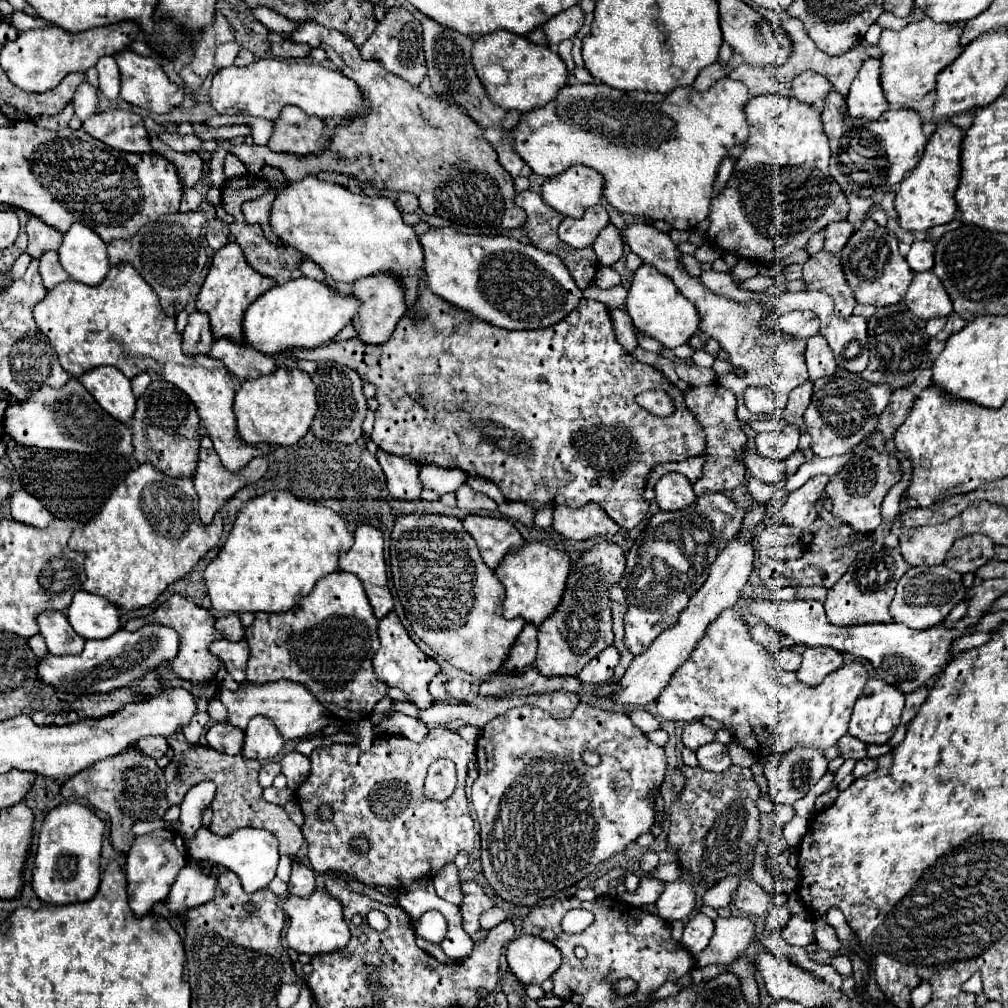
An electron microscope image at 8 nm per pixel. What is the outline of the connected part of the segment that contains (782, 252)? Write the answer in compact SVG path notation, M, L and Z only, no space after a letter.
M758 95L746 105L746 119L750 125L750 137L742 155L736 159L734 173L726 189L712 199L708 237L724 251L736 253L744 259L758 259L768 265L778 265L778 261L786 255L804 249L808 239L822 231L828 223L846 219L848 203L840 185L828 177L830 147L822 129L820 111L816 111L812 105L796 101L794 97Z

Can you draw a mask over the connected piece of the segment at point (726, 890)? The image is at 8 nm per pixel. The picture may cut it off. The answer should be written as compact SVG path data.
M728 877L724 881L720 881L718 885L714 885L712 889L708 889L702 897L704 905L710 905L712 909L720 909L720 907L728 907L732 901L732 891L736 891L738 887L738 879L736 877Z

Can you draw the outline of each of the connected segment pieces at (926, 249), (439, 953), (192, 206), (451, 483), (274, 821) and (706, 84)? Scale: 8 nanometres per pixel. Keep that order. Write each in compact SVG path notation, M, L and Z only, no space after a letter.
M914 241L906 261L912 271L928 271L934 265L934 245L930 241Z
M416 936L416 944L421 949L425 950L426 952L430 953L432 956L436 957L442 963L450 963L453 962L450 958L448 958L445 953L443 952L440 944L432 944L423 938Z
M184 189L182 201L180 201L180 213L188 213L188 211L196 211L202 203L202 195L196 189Z
M424 465L424 467L420 467L420 483L424 489L430 489L438 495L454 493L466 483L466 473L460 469L444 469L444 467Z
M182 731L174 733L168 739L168 745L176 751L176 755L182 757L182 775L174 775L174 779L166 779L166 799L170 805L180 805L184 799L184 793L200 783L200 781L214 781L216 783L216 798L214 798L211 808L213 812L212 821L209 829L216 835L230 835L232 831L240 829L240 827L264 827L272 833L276 833L278 841L280 841L280 855L290 855L294 857L300 847L302 847L302 831L300 827L296 827L290 817L286 815L286 811L278 805L272 805L268 801L264 801L262 797L262 787L258 785L258 771L260 771L260 763L258 761L250 761L244 759L242 755L224 755L216 749L210 747L200 747L200 745L190 745L186 743Z
M714 63L714 65L710 65L708 69L704 69L704 71L696 77L696 81L694 81L692 87L694 87L696 91L706 91L706 89L710 89L712 83L716 83L716 81L722 79L722 77L726 77L728 71L730 71L730 67L722 67L722 65L718 65L718 63Z

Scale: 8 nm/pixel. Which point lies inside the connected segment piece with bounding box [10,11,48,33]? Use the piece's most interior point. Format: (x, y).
(22, 22)

